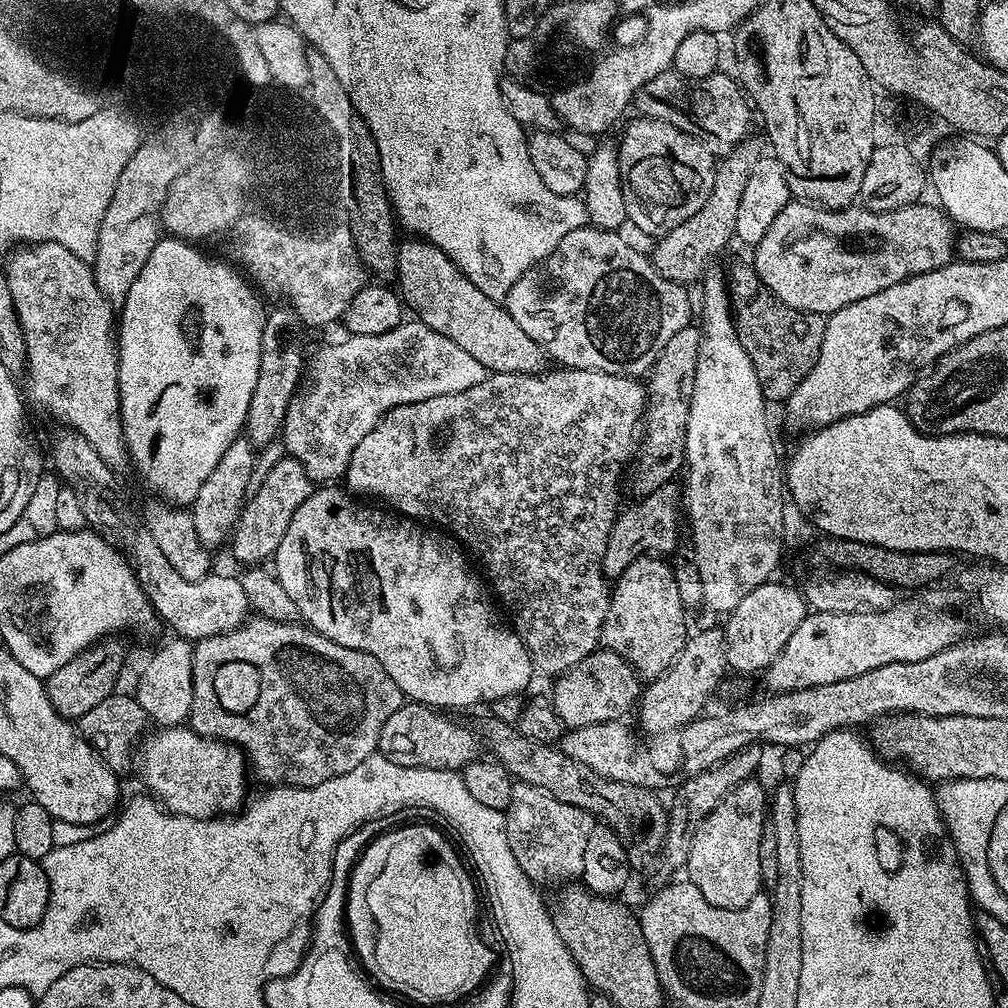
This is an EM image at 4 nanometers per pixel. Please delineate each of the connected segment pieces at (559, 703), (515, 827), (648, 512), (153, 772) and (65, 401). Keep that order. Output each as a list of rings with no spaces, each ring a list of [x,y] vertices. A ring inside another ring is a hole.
[[[597,650],[588,653],[586,660],[555,677],[550,703],[565,729],[581,728],[611,720],[623,721],[628,711],[642,695],[642,680],[635,668],[616,652]]]
[[[516,782],[510,788],[510,799],[504,821],[510,850],[514,854],[514,858],[518,858],[518,866],[522,866],[522,870],[533,882],[541,882],[540,880],[572,882],[583,877],[586,842],[594,827],[593,817],[589,816],[587,812],[583,812],[578,806],[562,802],[542,790],[531,788],[529,784]]]
[[[669,482],[663,484],[658,490],[654,490],[649,496],[640,496],[633,508],[628,508],[625,512],[623,509],[619,513],[617,522],[613,526],[612,533],[608,539],[606,554],[604,555],[605,577],[615,578],[621,576],[626,570],[626,566],[630,566],[630,562],[634,562],[642,555],[648,553],[672,554],[676,551],[678,545],[678,538],[676,538],[676,504],[678,508],[678,501],[681,496],[681,489],[675,483]]]
[[[191,726],[157,727],[155,731],[153,736],[145,735],[139,745],[138,768],[140,764],[140,776],[149,788],[145,789],[167,811],[173,812],[176,816],[210,820],[225,814],[239,813],[245,807],[244,795],[248,792],[249,777],[246,775],[246,757],[236,745],[226,744],[222,740],[212,740],[209,736],[200,736]]]
[[[57,244],[20,246],[7,257],[6,263],[8,263],[6,275],[8,285],[10,286],[10,298],[14,298],[14,310],[16,311],[16,317],[20,323],[20,329],[24,335],[24,345],[26,346],[24,362],[26,373],[28,372],[27,399],[30,401],[30,404],[30,399],[32,399],[33,406],[41,408],[46,415],[53,416],[58,422],[57,425],[70,428],[82,438],[86,438],[86,442],[90,442],[90,446],[94,446],[94,450],[98,450],[98,454],[109,466],[117,466],[116,464],[122,462],[125,463],[126,449],[124,446],[124,431],[120,421],[120,387],[118,386],[118,358],[120,357],[120,350],[117,337],[114,335],[114,305],[112,301],[106,299],[102,294],[102,290],[98,290],[91,267],[85,261],[79,260],[74,254],[70,254],[70,250],[66,250],[64,246],[58,246]]]

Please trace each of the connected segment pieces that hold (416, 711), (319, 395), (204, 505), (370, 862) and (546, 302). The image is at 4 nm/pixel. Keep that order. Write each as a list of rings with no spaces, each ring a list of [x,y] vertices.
[[[405,702],[398,710],[394,710],[394,714],[390,714],[390,718],[386,718],[382,726],[382,734],[378,737],[379,755],[398,766],[460,772],[471,760],[477,759],[478,736],[473,729],[471,732],[455,724],[448,716],[451,715],[430,708],[427,704]]]
[[[412,318],[407,322],[397,324],[396,328],[388,330],[382,334],[370,334],[369,336],[345,335],[345,340],[340,340],[337,344],[328,344],[325,348],[320,348],[307,361],[306,372],[312,375],[312,385],[308,388],[308,393],[303,396],[299,402],[293,402],[288,407],[288,413],[284,419],[282,429],[282,443],[285,453],[291,459],[297,460],[306,470],[306,474],[314,482],[336,482],[336,480],[345,475],[348,471],[348,463],[354,454],[354,446],[358,446],[358,442],[362,442],[362,438],[366,438],[366,434],[370,434],[370,430],[374,430],[374,426],[385,414],[392,408],[397,408],[403,404],[413,404],[414,402],[422,402],[426,398],[438,398],[442,394],[458,394],[462,390],[470,390],[470,386],[478,386],[478,382],[482,382],[486,375],[486,370],[482,366],[482,362],[478,362],[470,354],[466,354],[466,350],[462,350],[462,346],[454,346],[454,342],[450,342],[450,338],[442,338],[442,334],[438,334],[438,330],[430,330],[430,326],[420,323],[419,320]]]
[[[241,438],[230,442],[226,454],[218,461],[218,466],[210,473],[206,482],[198,489],[198,498],[190,505],[194,522],[194,531],[200,542],[208,550],[214,550],[231,535],[236,527],[236,519],[240,517],[240,509],[249,495],[250,474],[254,470],[257,449],[253,448],[248,439]]]
[[[408,824],[405,828],[396,828],[393,832],[384,832],[377,840],[368,844],[368,849],[353,863],[348,880],[347,892],[347,933],[351,939],[351,947],[358,954],[359,963],[365,973],[374,977],[375,983],[385,993],[405,996],[416,1004],[456,1004],[458,997],[452,993],[452,940],[477,940],[480,935],[478,927],[478,903],[476,904],[476,888],[472,885],[472,876],[464,869],[460,861],[461,853],[452,849],[452,844],[436,828],[428,824]]]
[[[591,226],[570,230],[547,260],[511,281],[512,289],[506,299],[510,318],[514,318],[551,359],[553,356],[557,365],[640,378],[651,369],[662,346],[666,346],[678,330],[689,327],[688,315],[694,312],[693,301],[692,304],[688,301],[689,289],[658,274],[651,259],[631,248],[620,235],[616,230]]]

